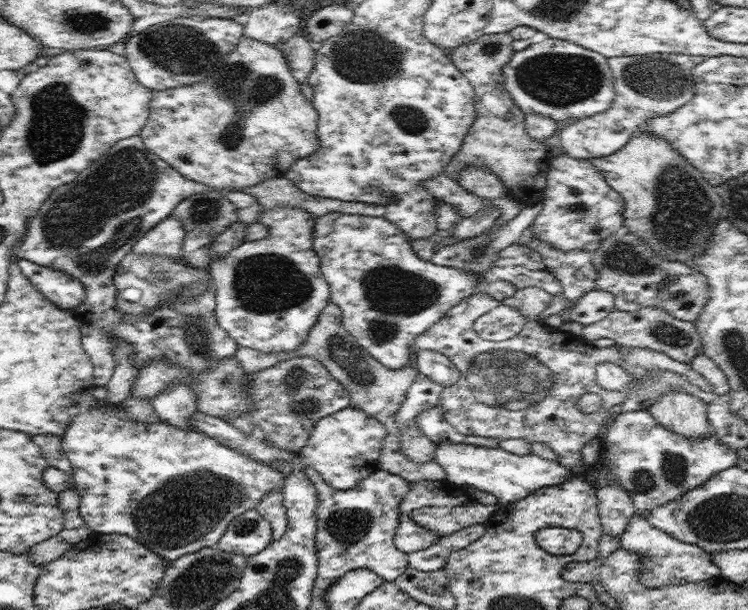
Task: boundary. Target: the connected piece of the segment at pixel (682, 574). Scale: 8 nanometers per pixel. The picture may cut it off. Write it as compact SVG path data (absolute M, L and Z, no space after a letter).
M636 512L620 539L622 548L638 553L643 558L643 568L639 572L639 579L640 584L646 588L662 588L662 586L683 582L700 582L721 574L720 568L712 562L709 552L697 544L678 540L667 532L654 528L645 514Z

